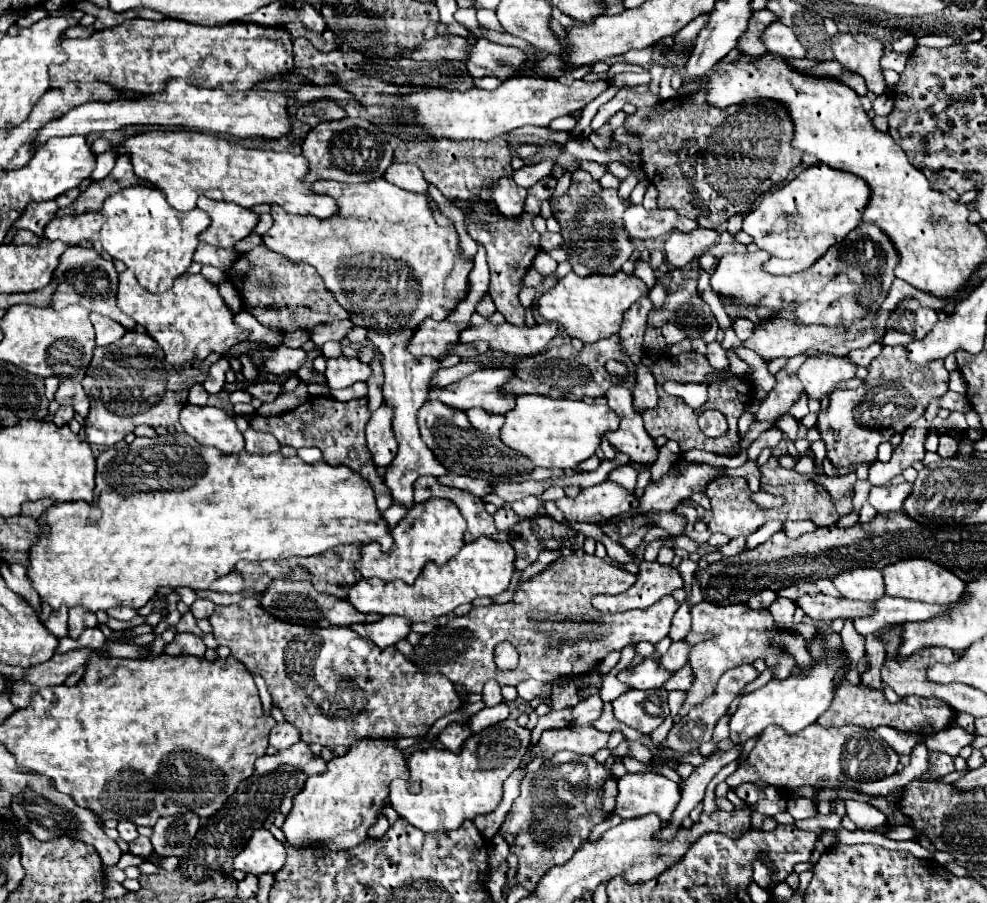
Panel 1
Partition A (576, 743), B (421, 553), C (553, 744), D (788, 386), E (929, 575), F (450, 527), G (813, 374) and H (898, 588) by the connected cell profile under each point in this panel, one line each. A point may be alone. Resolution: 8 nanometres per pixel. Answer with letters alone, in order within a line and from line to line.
A C
B F
D
E H
G

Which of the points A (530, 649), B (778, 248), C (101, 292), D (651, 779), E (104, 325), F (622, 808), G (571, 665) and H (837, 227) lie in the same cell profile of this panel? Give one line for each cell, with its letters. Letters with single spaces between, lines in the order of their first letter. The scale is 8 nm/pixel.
A G
B H
C
D F
E

